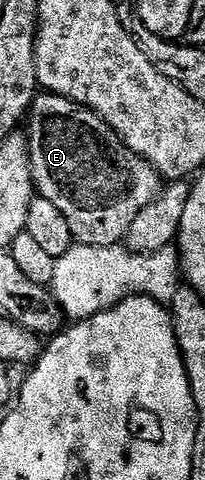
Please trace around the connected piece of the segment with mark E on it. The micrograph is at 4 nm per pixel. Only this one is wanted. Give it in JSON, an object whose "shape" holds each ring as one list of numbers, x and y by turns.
{"shape":[[49,93,39,94,35,99,34,104,31,105,28,112,28,124,30,123,30,131,28,130,28,138,30,140,30,164,32,165,32,177,34,178,34,185,39,196,46,198,48,201,56,205,60,209,64,218,68,221,68,226,71,230,73,238,79,244,84,246,106,246,112,247,121,244,126,238,126,234,130,231,132,221,136,221,136,217,148,205,152,205,152,201,156,201,156,197,161,193,164,180,155,167,150,164,147,159,141,159,136,153,132,153,132,149,128,149,126,144,122,142,111,127,107,125,104,120,95,113,89,111,87,107,81,107,72,99,65,99,59,95,52,95]]}

